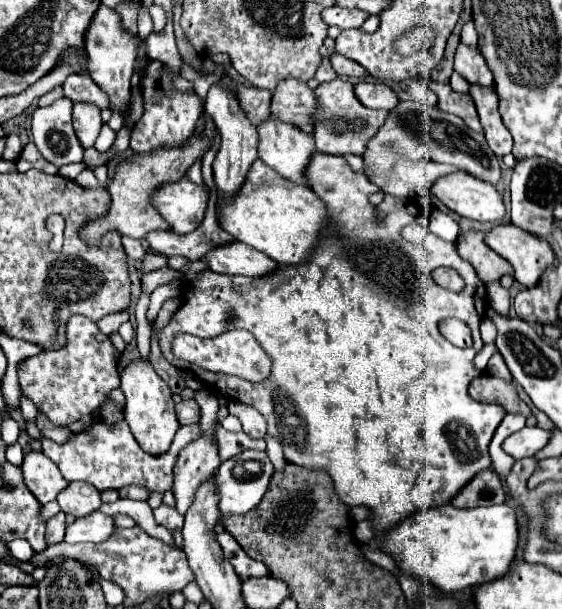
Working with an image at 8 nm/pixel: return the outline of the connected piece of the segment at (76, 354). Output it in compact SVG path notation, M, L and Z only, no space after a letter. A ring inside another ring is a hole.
M74 315L68 321L68 345L60 351L42 351L34 357L24 359L18 365L18 377L20 377L20 391L34 401L34 405L48 415L48 419L54 425L68 425L72 421L78 421L82 415L88 415L96 411L104 399L110 395L110 391L120 387L120 375L118 375L118 357L120 353L114 349L112 341L100 333L94 321L82 315Z

